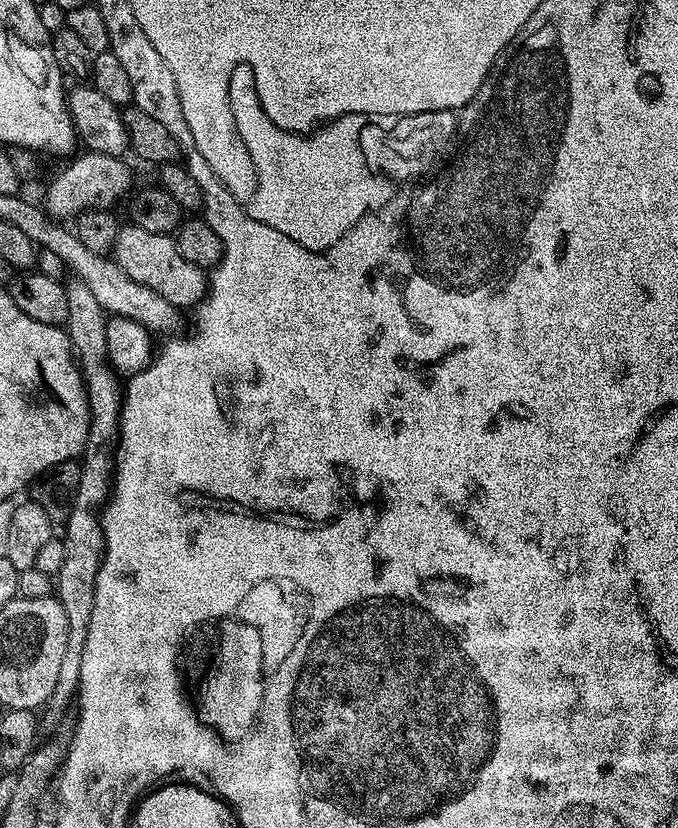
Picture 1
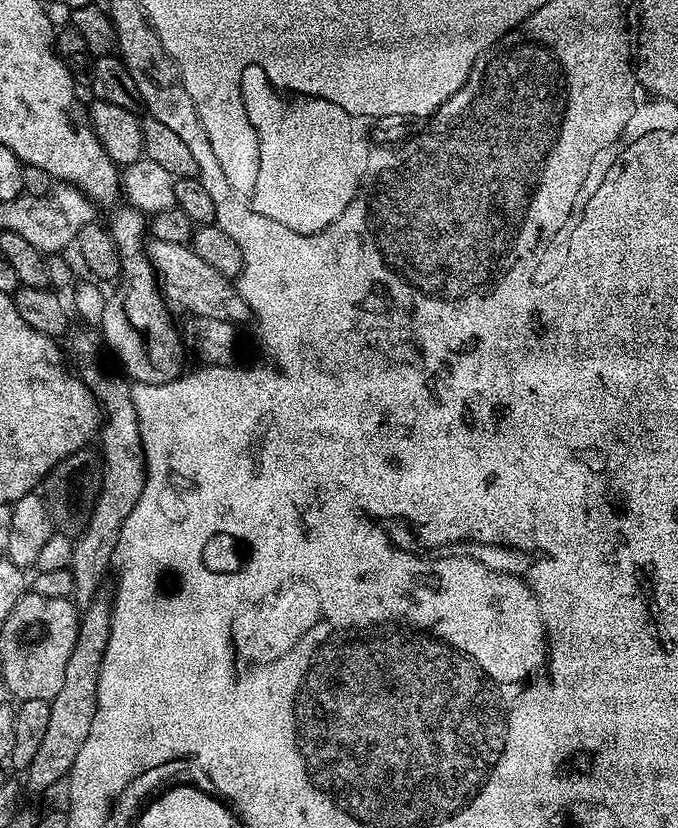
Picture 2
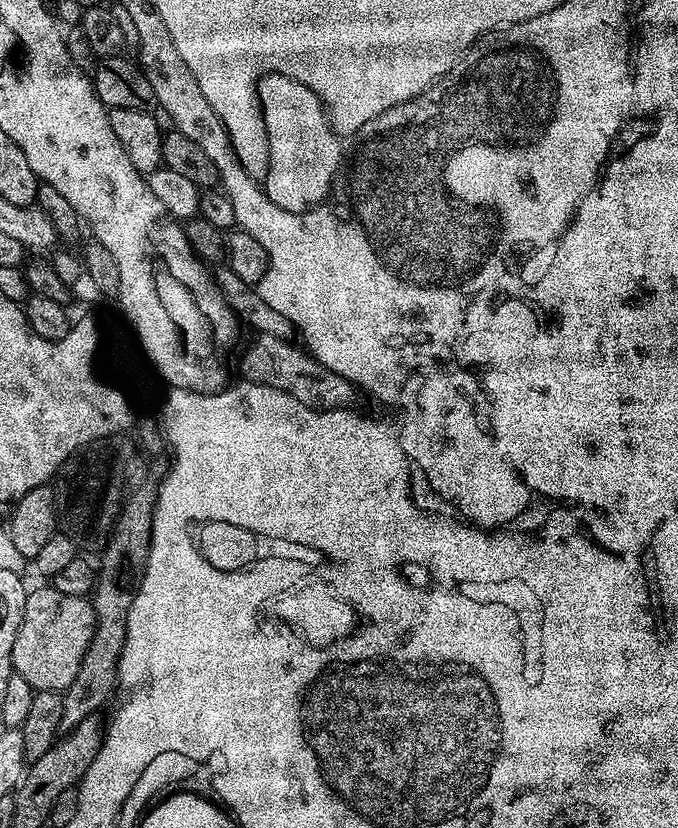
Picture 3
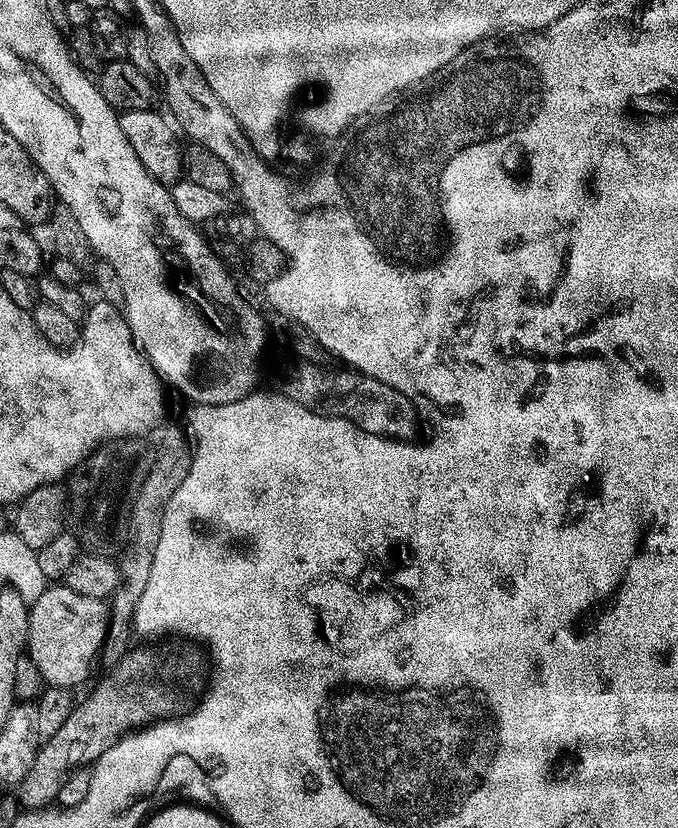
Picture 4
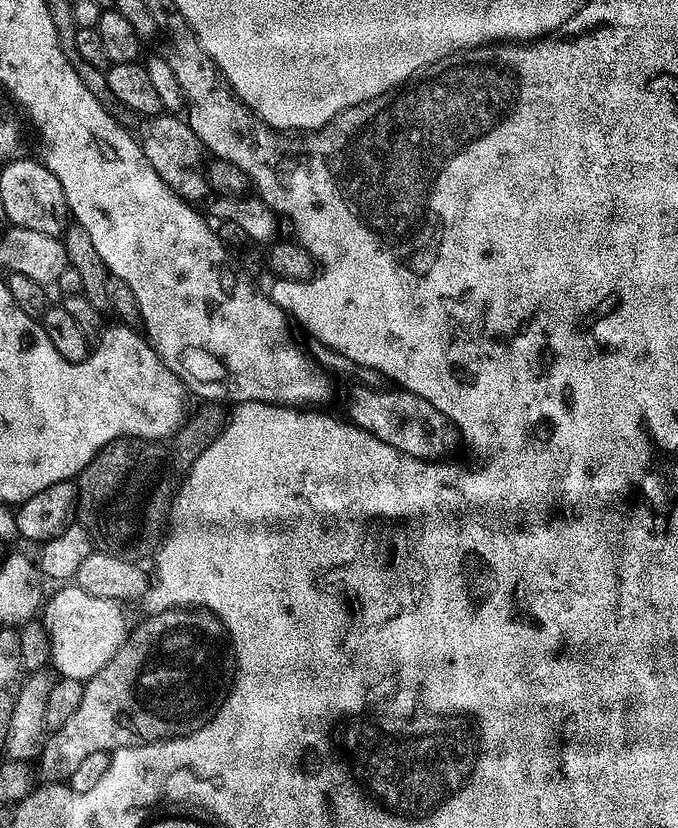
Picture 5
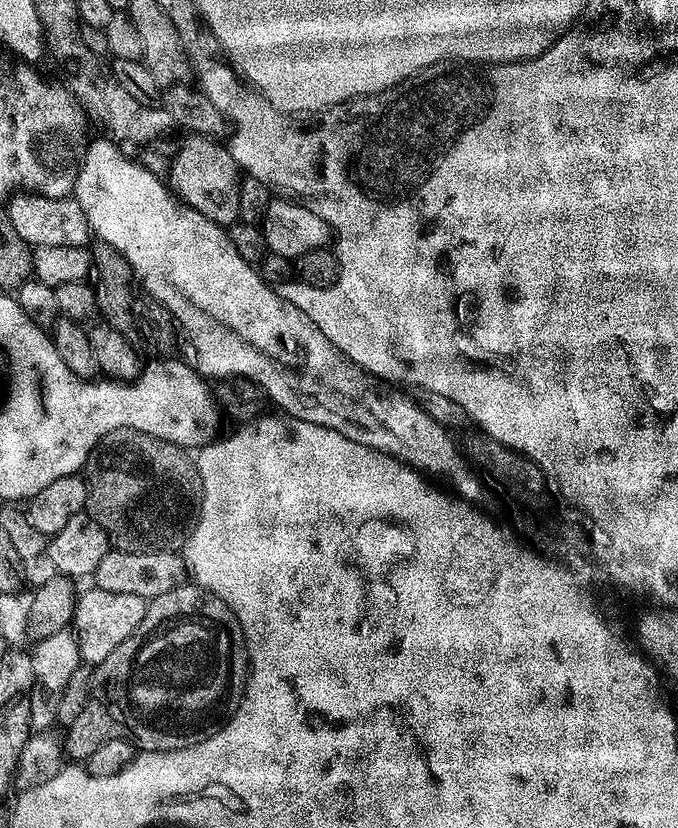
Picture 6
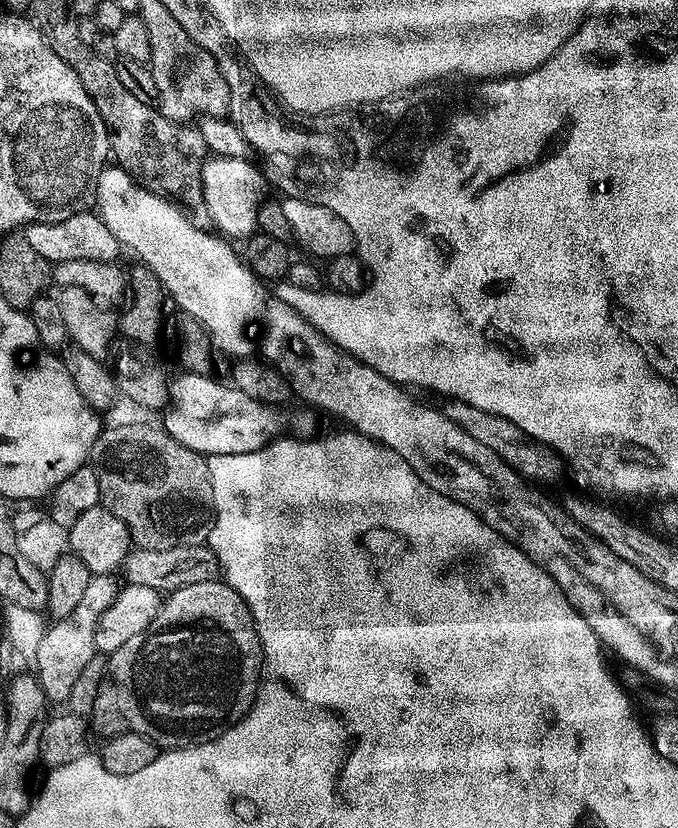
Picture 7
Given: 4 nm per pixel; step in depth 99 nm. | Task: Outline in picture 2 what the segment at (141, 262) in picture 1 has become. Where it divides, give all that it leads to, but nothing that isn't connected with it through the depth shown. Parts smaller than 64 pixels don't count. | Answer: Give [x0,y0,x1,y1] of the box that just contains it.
[146,239,251,325]

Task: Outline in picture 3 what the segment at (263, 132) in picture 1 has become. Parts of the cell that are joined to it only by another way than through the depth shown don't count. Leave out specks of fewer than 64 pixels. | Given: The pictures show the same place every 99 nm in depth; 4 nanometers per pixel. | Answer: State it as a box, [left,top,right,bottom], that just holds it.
[260,74,342,212]

